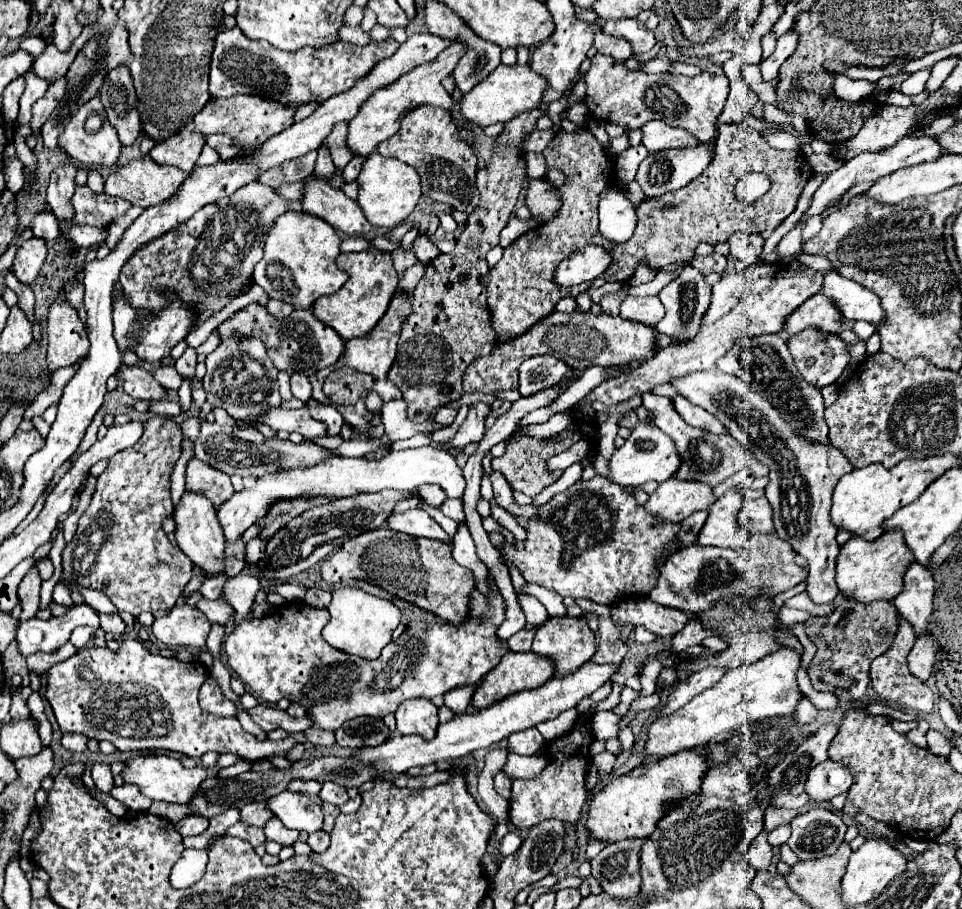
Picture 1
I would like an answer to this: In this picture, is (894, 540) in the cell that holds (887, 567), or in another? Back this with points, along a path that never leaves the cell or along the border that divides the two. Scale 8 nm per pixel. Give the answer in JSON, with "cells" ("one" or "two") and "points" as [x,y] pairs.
{"cells":"one","points":[[881,561]]}

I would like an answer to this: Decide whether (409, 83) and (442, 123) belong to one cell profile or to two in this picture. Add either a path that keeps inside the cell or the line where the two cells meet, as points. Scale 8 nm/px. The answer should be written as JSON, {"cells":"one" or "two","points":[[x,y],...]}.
{"cells":"two","points":[[385,140],[396,134],[400,129],[404,116],[414,110],[414,108],[424,104],[433,104],[442,107],[450,113]]}

